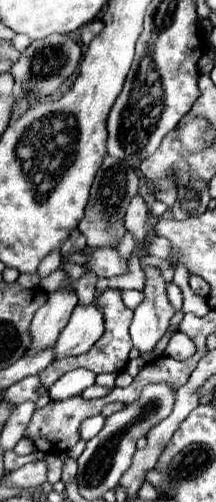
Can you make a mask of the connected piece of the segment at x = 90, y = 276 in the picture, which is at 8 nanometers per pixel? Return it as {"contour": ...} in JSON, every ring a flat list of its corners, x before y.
{"contour":[[85,267,85,275,73,283,73,289,79,295,81,305,87,305,95,299,95,285,97,285,95,273,89,267]]}

